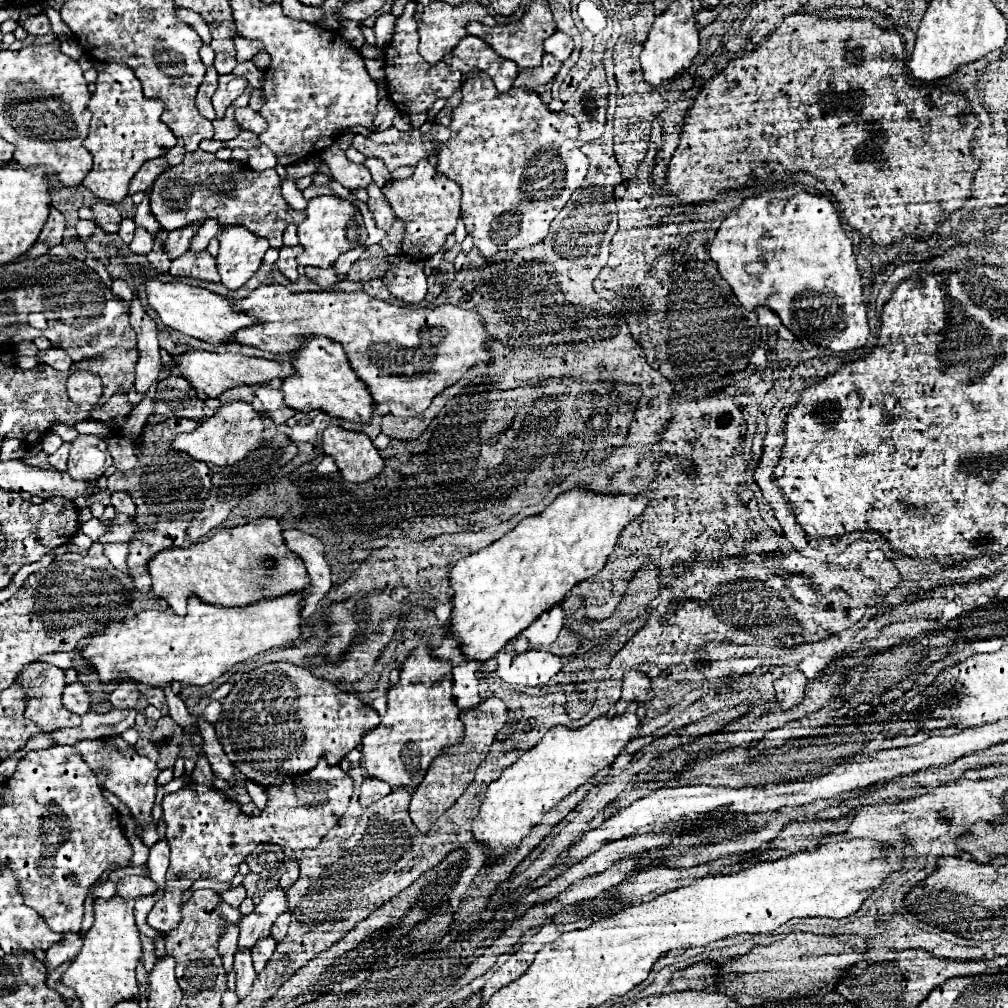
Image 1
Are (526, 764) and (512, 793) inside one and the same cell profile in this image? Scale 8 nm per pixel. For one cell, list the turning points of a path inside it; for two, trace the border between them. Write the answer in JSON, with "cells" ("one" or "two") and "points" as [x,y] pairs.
{"cells":"one","points":[[517,779]]}

